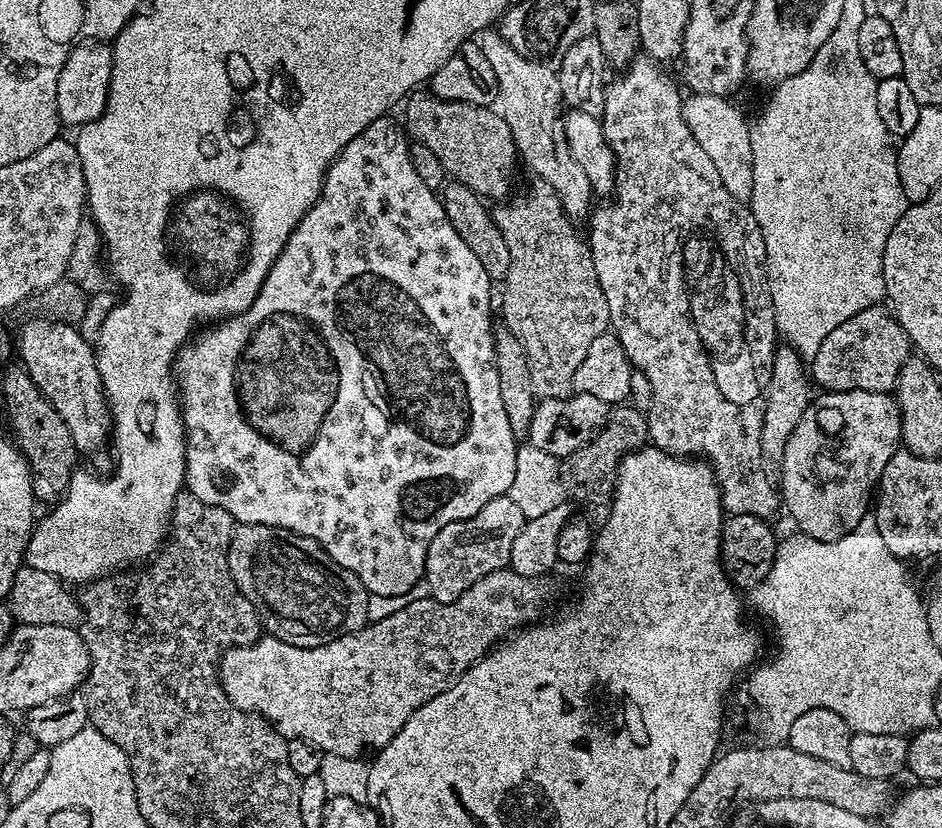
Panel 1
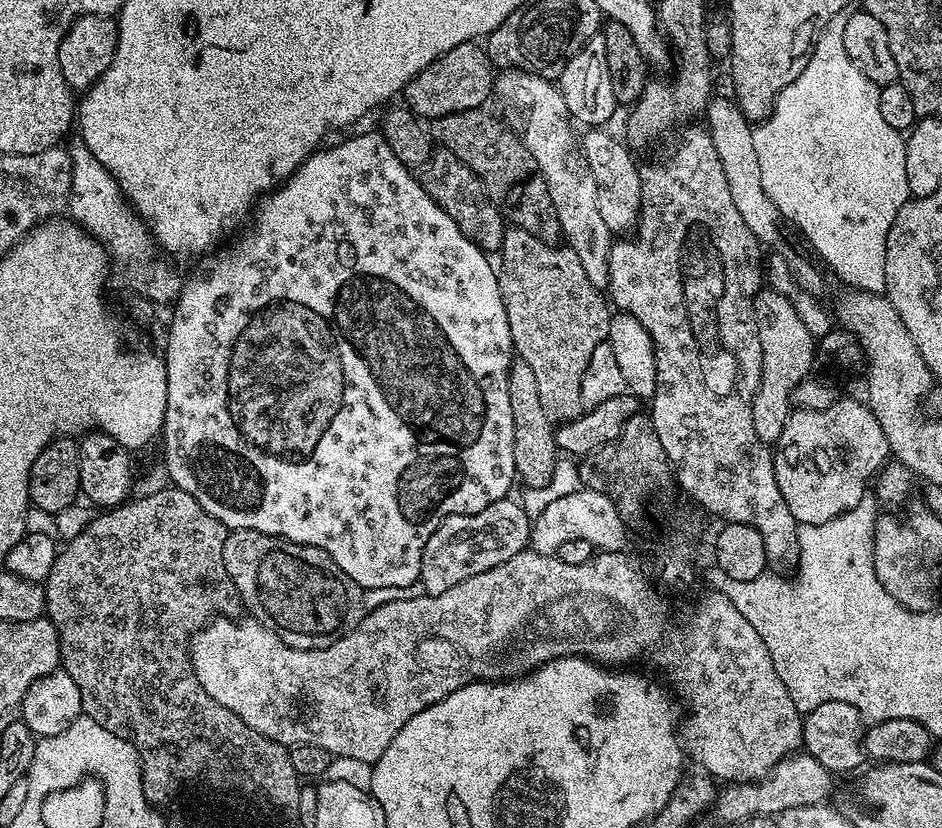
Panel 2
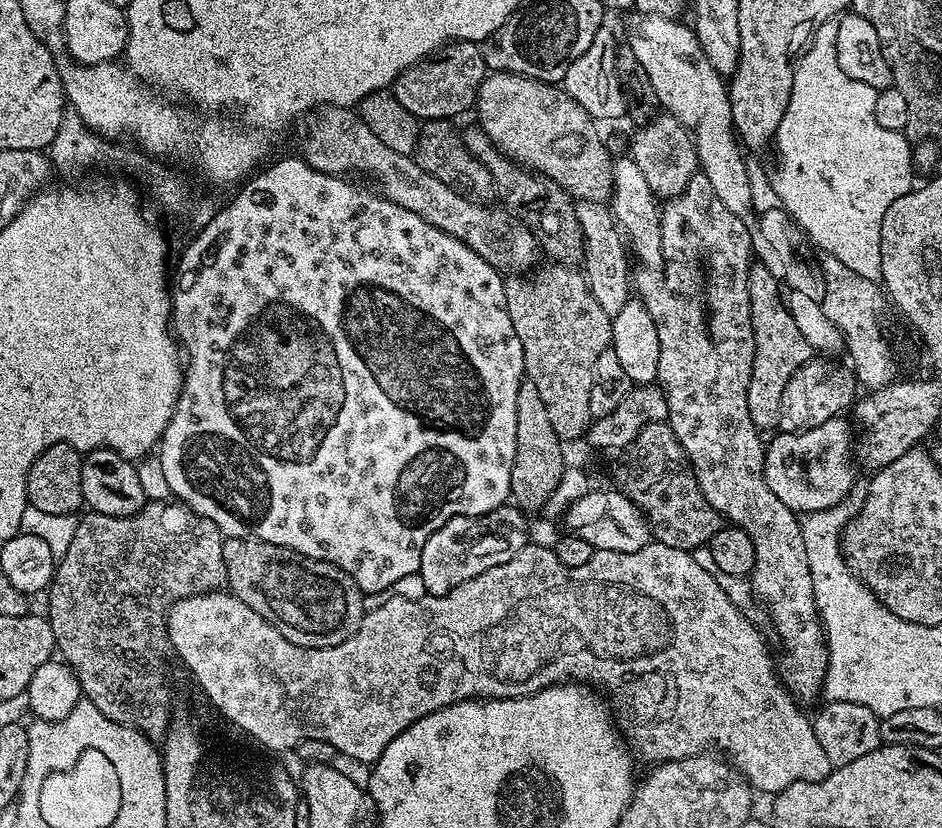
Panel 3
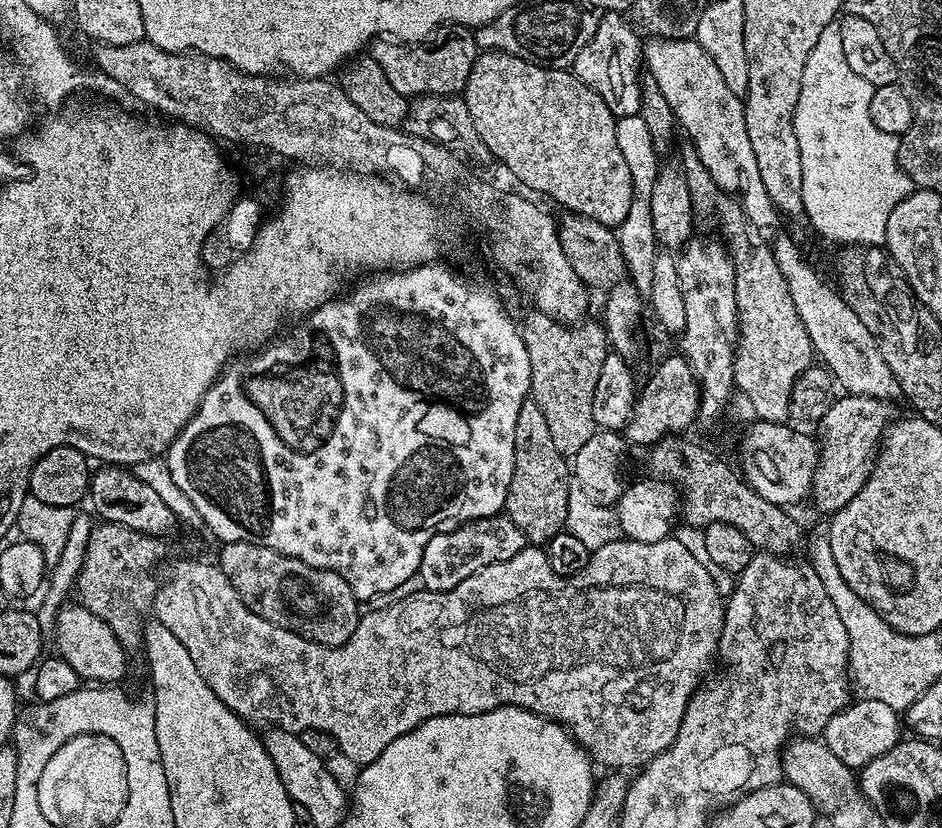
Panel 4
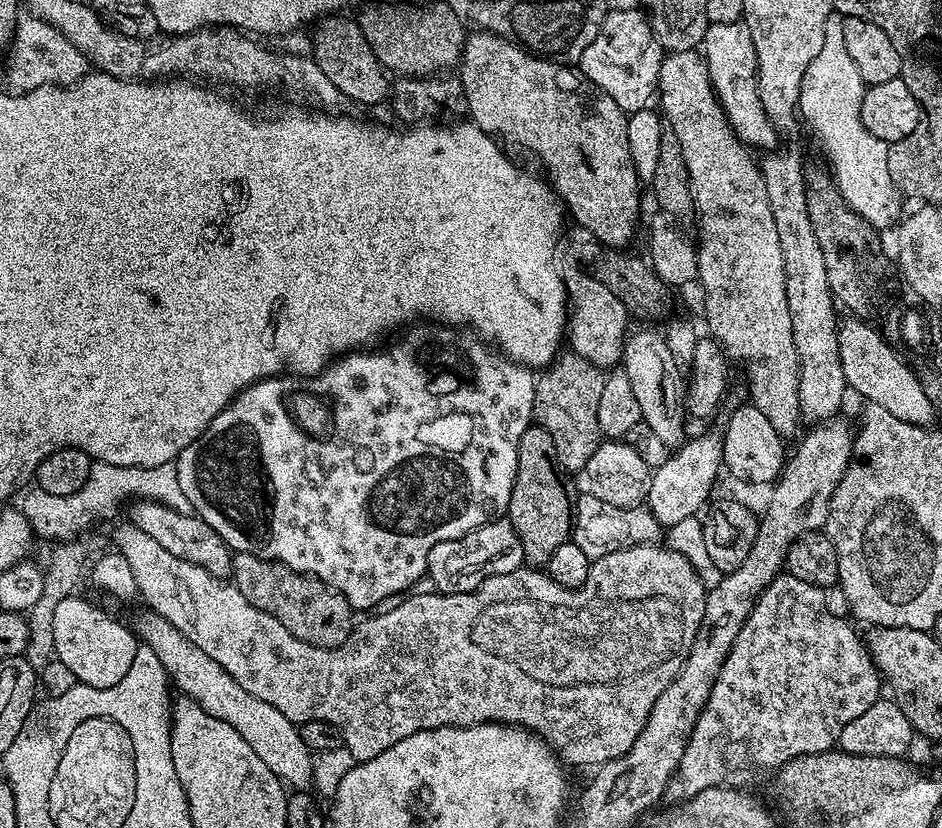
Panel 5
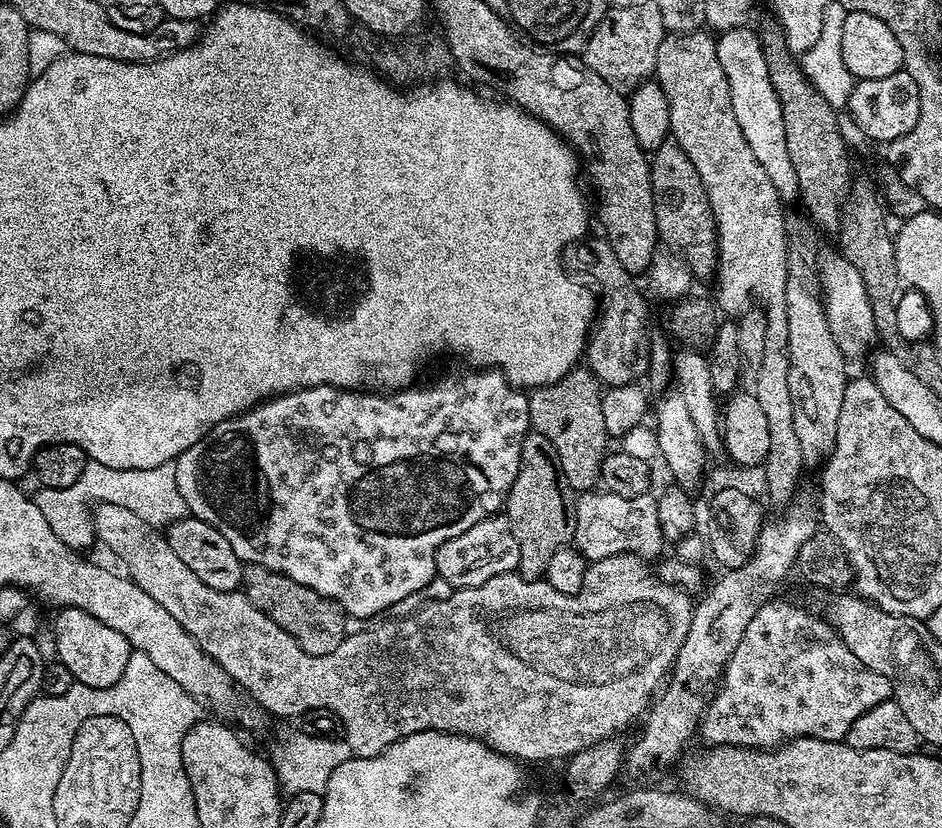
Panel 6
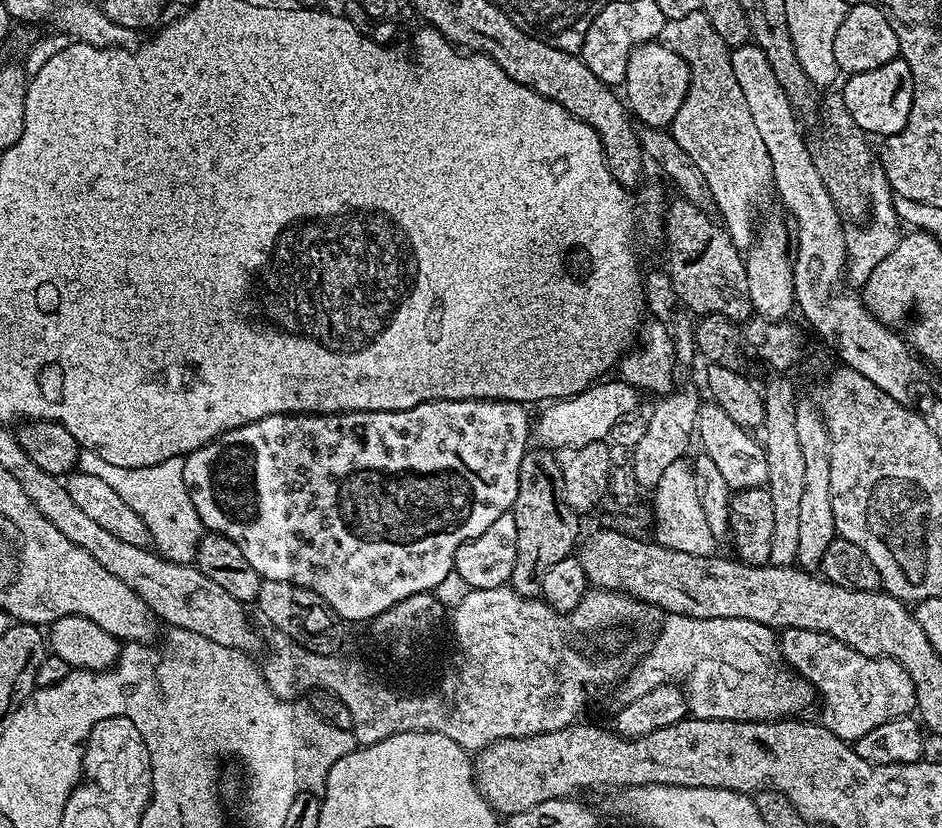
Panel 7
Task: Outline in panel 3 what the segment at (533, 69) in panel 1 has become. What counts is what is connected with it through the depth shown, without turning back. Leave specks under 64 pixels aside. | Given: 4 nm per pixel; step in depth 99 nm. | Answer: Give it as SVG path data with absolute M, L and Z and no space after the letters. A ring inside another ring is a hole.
M577 203L576 221L584 239L582 271L585 280L588 281L588 291L594 294L598 306L602 306L602 310L606 310L608 316L614 317L623 310L630 299L630 292L628 292L628 254L630 258L630 252L626 247L625 237L616 223L611 207L603 203Z

